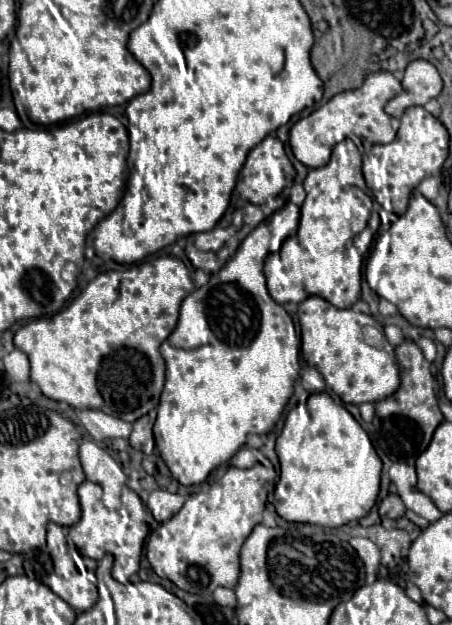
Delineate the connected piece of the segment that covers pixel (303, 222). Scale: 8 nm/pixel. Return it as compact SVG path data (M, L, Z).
M344 140L334 148L330 162L322 168L314 168L308 172L304 180L306 200L300 208L300 226L290 246L280 248L280 260L284 276L268 276L268 292L270 296L280 302L302 302L312 294L322 296L336 308L350 308L360 298L360 284L362 284L362 265L372 244L372 236L360 236L368 226L370 212L372 212L372 198L366 188L362 176L362 154L352 140Z

